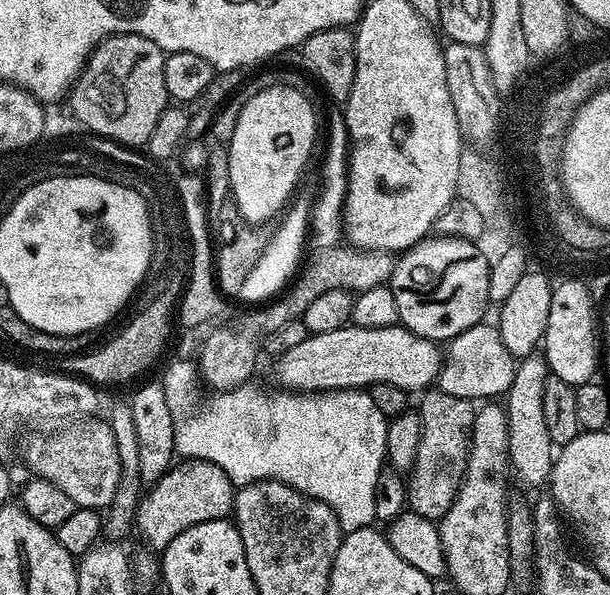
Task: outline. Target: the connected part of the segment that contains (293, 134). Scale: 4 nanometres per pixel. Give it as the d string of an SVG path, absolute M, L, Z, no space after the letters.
M270 87L257 91L240 110L230 145L228 173L233 202L238 202L239 211L248 221L261 224L273 220L273 215L291 202L318 135L318 119L310 102L311 96L299 89Z

